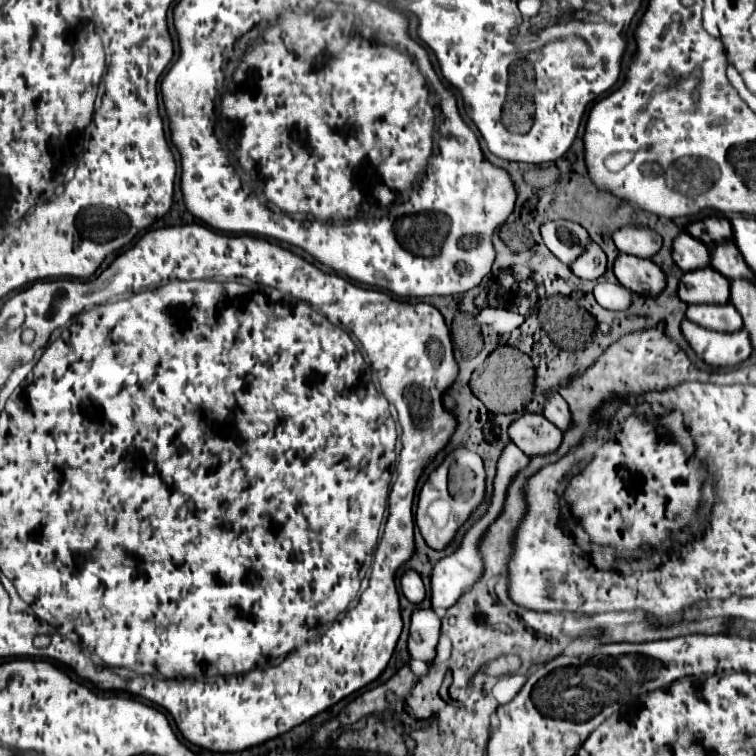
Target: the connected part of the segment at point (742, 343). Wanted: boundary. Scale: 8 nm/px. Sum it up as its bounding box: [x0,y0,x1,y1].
[682,319,752,367]

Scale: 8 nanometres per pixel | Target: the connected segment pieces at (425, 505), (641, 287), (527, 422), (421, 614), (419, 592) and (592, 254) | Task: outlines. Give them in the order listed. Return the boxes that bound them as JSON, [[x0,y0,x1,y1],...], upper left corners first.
[[416,449,486,551],[614,255,664,295],[510,415,562,457],[408,609,440,663],[402,571,426,605],[570,241,606,281]]

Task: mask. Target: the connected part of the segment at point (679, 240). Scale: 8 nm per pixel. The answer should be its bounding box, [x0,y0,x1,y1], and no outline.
[672,233,710,271]

